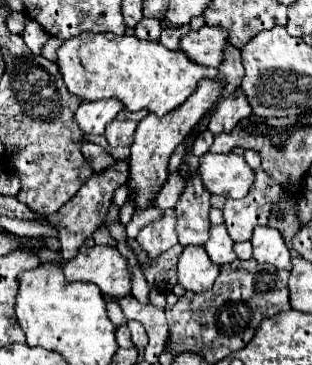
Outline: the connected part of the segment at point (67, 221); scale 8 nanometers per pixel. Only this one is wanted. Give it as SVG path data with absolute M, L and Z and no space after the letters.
M118 160L118 162L116 162L112 168L108 168L106 172L94 174L90 180L86 180L84 186L78 190L78 194L76 194L70 202L66 202L54 216L46 218L46 222L50 222L50 224L58 230L58 240L60 240L60 244L62 244L62 250L60 250L62 262L68 262L70 258L74 258L76 252L78 252L78 248L84 244L84 240L86 240L88 236L92 236L100 224L104 224L106 210L108 210L108 206L110 206L110 202L112 202L112 194L114 194L114 190L116 190L120 184L126 182L126 178L128 178L126 162L120 162L120 160Z

